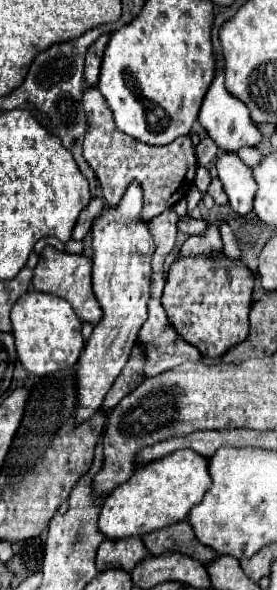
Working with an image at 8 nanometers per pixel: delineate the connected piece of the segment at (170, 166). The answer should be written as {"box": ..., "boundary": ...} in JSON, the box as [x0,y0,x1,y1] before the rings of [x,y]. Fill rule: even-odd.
{"box":[82,87,198,219],"boundary":[[[84,87],[84,95],[82,95],[82,105],[84,105],[84,111],[86,111],[86,117],[88,117],[88,129],[86,129],[86,137],[84,137],[84,159],[86,159],[86,161],[88,161],[88,165],[90,165],[90,167],[92,167],[92,171],[94,171],[94,173],[96,173],[96,177],[98,177],[98,181],[100,181],[100,187],[102,187],[102,193],[104,193],[104,197],[106,197],[106,203],[108,203],[108,205],[114,205],[114,203],[118,203],[118,199],[120,199],[120,197],[122,197],[122,195],[124,195],[124,191],[126,191],[126,187],[128,187],[128,183],[130,183],[130,181],[134,181],[134,179],[136,179],[136,181],[138,181],[138,183],[140,183],[140,185],[142,185],[142,189],[144,189],[144,211],[142,211],[142,219],[152,219],[152,217],[156,217],[156,215],[160,215],[160,213],[162,213],[162,211],[164,211],[164,209],[170,209],[170,207],[174,207],[174,203],[178,203],[178,201],[180,201],[180,199],[182,199],[182,197],[184,197],[184,195],[186,195],[186,193],[188,193],[188,189],[190,189],[190,187],[192,187],[192,183],[194,183],[194,175],[196,175],[196,167],[198,167],[198,161],[196,161],[196,149],[194,149],[194,145],[192,145],[192,141],[190,141],[190,137],[188,137],[188,135],[184,135],[184,137],[178,137],[178,139],[176,139],[176,141],[172,141],[172,143],[170,143],[170,145],[162,145],[162,147],[154,147],[154,145],[148,145],[148,143],[140,143],[140,141],[138,141],[138,139],[134,139],[134,137],[130,137],[130,135],[126,135],[126,133],[122,133],[122,131],[118,131],[118,129],[116,129],[116,127],[114,127],[114,119],[112,119],[112,115],[110,115],[110,109],[108,109],[108,107],[106,107],[106,101],[104,101],[104,99],[102,99],[102,93],[100,93],[100,91],[98,91],[98,87]],[[184,179],[186,179],[186,193],[176,193],[176,191],[178,191],[178,189],[180,189],[180,185],[182,185],[182,181],[184,181]]]}

